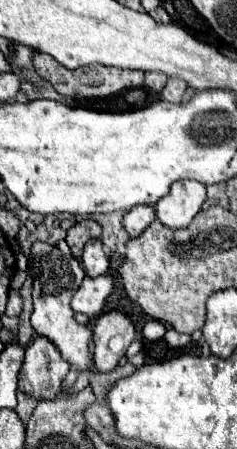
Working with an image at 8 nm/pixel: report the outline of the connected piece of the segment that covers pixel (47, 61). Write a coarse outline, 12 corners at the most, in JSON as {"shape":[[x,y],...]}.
{"shape":[[34,52],[34,70],[70,98],[100,98],[144,84],[144,72],[68,70]]}

